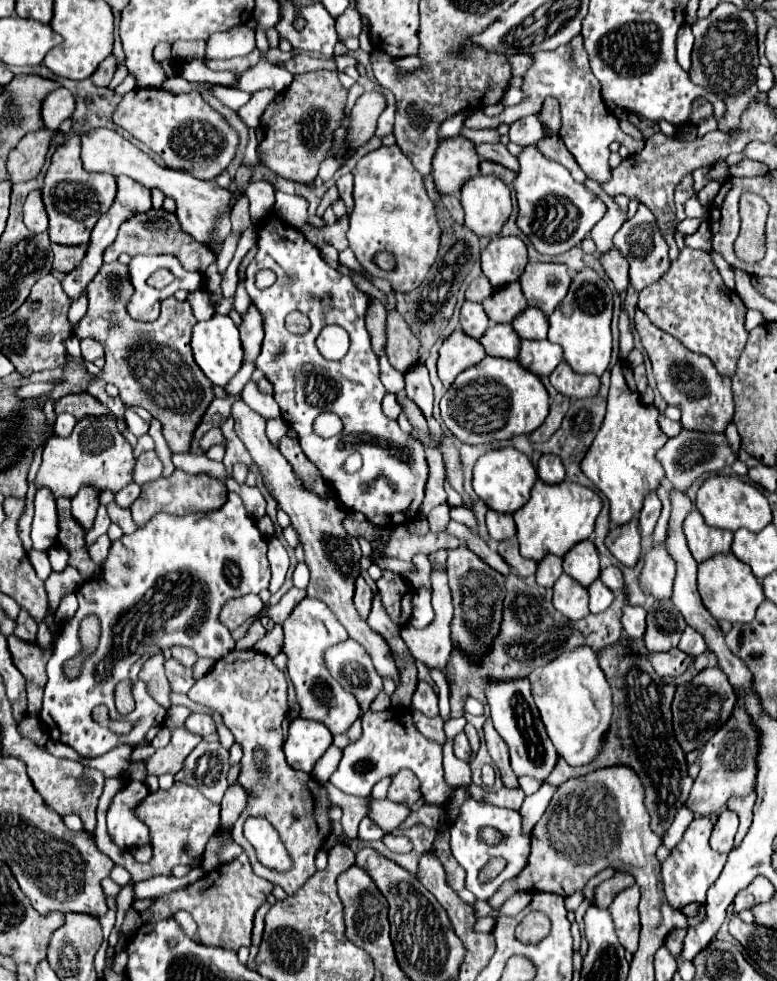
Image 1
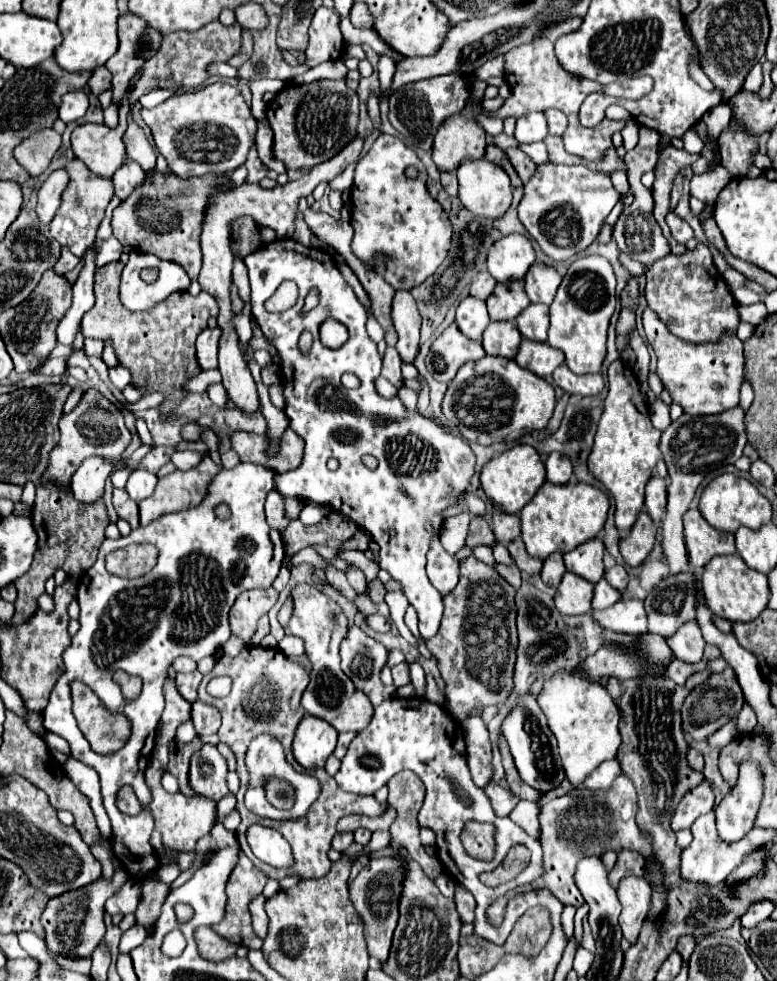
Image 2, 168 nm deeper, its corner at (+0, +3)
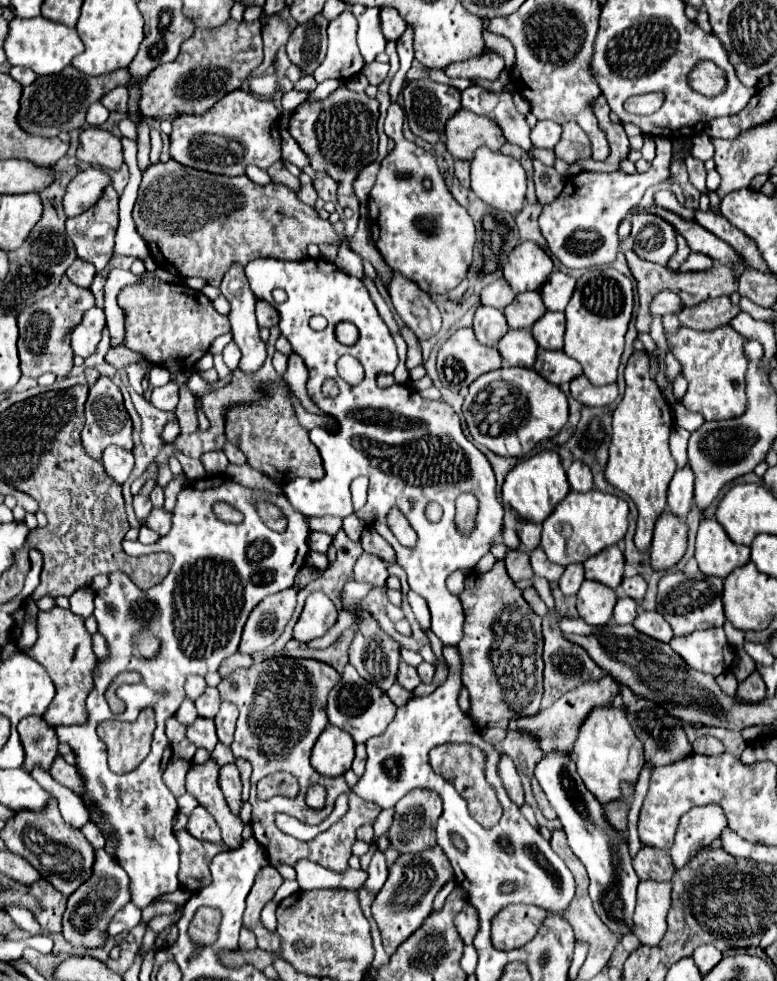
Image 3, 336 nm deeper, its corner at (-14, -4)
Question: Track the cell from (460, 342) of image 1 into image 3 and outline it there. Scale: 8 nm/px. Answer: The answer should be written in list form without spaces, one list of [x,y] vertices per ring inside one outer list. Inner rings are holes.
[[[472,328],[456,330],[442,344],[436,362],[440,382],[452,392],[458,392],[460,388],[468,388],[478,376],[496,370],[500,366],[502,366],[500,352],[496,348],[488,348],[480,344]],[[472,348],[482,348],[482,358],[478,358],[480,352]]]

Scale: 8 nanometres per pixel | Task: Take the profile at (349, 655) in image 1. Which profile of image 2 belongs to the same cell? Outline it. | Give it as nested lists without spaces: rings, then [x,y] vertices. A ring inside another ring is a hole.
[[[352,625],[348,635],[340,643],[342,671],[354,681],[356,689],[370,697],[376,707],[388,697],[394,697],[394,687],[384,687],[380,681],[382,667],[388,659],[388,651],[382,643],[368,637],[360,627]]]

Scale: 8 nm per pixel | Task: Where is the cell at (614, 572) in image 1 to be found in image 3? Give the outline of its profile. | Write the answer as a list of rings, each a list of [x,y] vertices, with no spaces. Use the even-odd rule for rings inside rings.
[[[632,576],[632,578],[624,578],[622,580],[622,590],[626,596],[634,598],[634,600],[642,600],[646,594],[646,582],[642,576]]]

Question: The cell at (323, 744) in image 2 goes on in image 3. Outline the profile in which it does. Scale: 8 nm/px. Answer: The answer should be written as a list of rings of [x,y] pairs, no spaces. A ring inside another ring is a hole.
[[[328,726],[314,744],[312,766],[322,776],[342,776],[354,760],[354,740],[348,732]]]

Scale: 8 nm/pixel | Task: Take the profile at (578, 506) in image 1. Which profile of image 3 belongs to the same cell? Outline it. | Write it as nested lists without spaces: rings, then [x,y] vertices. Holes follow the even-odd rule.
[[[590,490],[586,494],[570,492],[544,520],[540,546],[544,548],[548,560],[556,564],[568,566],[572,562],[584,562],[624,538],[628,530],[628,512],[626,500],[614,494],[604,494],[600,490]]]

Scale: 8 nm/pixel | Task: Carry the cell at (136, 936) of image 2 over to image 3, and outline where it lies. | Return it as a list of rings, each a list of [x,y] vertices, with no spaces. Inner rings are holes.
[[[185,904],[182,906],[178,906],[177,910],[170,915],[160,915],[156,916],[156,918],[152,918],[152,920],[148,922],[148,928],[152,928],[154,932],[161,932],[172,923],[177,923],[182,916],[184,907]]]

